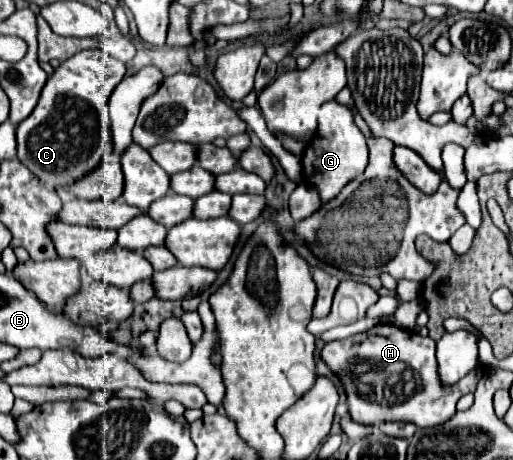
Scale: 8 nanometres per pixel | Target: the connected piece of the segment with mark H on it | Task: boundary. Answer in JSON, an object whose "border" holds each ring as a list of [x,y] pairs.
{"border":[[[378,324],[364,334],[328,342],[322,350],[322,358],[330,366],[332,374],[336,374],[344,384],[350,416],[356,422],[374,426],[388,420],[412,422],[418,428],[444,424],[456,412],[458,398],[474,392],[484,374],[476,368],[456,384],[444,386],[438,376],[436,342],[418,332],[390,324]]]}

